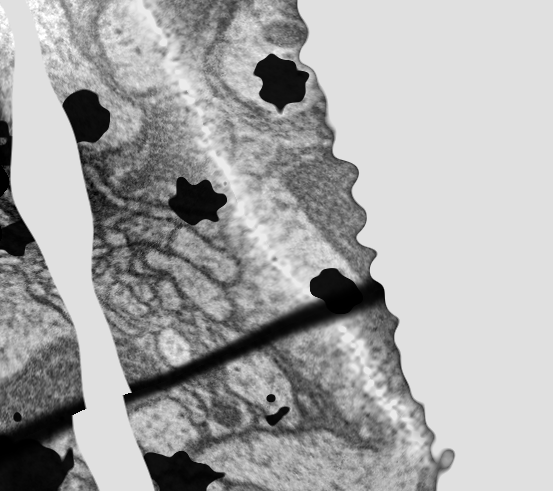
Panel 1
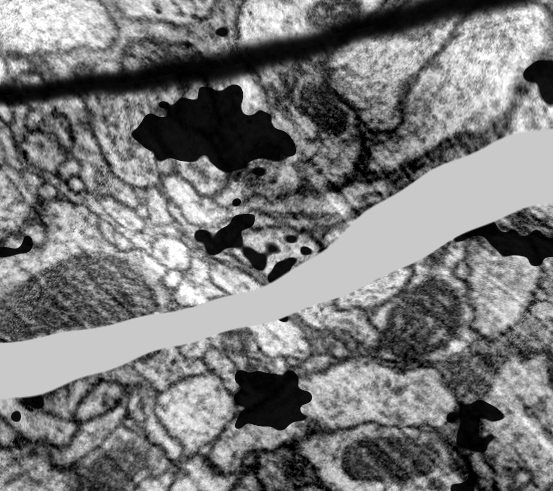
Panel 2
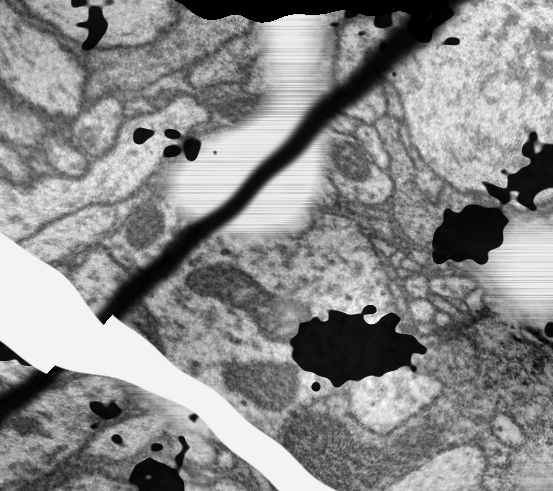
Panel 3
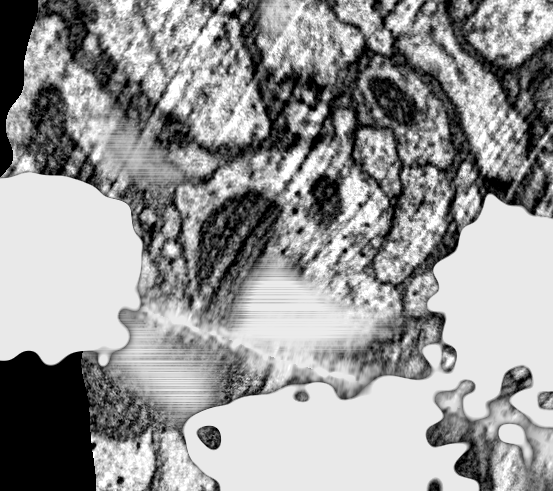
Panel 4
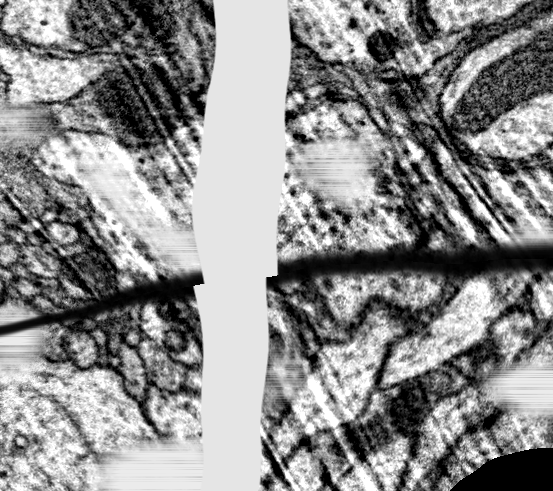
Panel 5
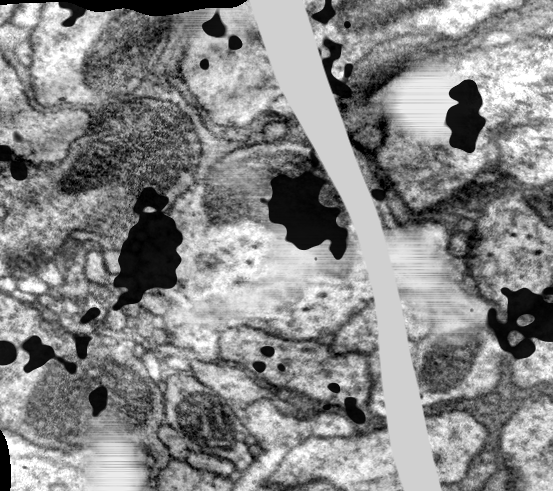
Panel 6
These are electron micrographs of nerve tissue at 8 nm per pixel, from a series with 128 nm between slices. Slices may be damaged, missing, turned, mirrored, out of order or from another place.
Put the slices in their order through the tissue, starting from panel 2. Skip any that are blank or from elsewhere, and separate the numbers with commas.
2, 1, 6, 4, 3, 5

